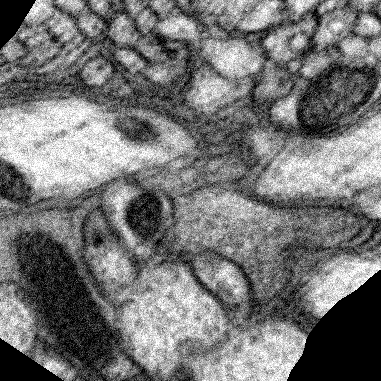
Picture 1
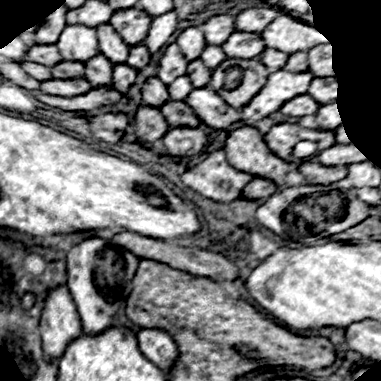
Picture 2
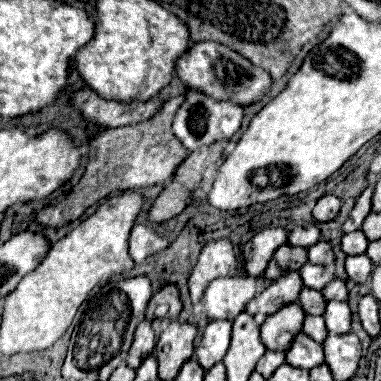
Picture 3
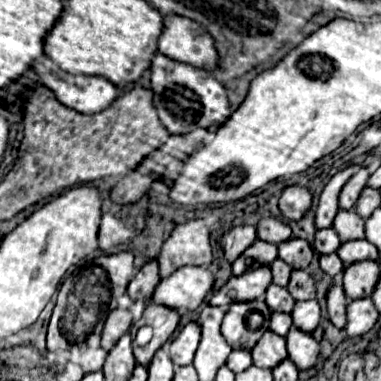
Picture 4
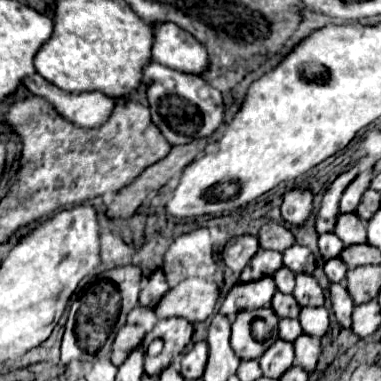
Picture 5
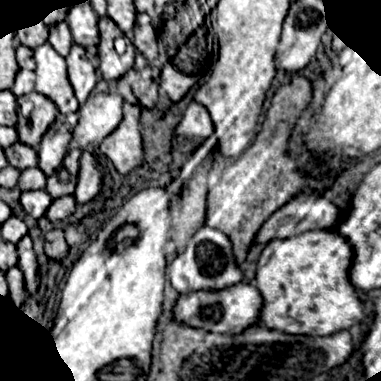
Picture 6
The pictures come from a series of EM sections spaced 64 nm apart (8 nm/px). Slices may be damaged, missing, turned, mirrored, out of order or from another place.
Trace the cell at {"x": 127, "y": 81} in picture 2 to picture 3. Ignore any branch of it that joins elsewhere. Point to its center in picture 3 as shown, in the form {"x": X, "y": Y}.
{"x": 356, "y": 243}

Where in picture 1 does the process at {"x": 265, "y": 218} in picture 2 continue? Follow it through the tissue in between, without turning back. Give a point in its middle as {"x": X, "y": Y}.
{"x": 282, "y": 111}

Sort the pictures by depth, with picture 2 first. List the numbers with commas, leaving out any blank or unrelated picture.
2, 5, 4, 1, 6, 3

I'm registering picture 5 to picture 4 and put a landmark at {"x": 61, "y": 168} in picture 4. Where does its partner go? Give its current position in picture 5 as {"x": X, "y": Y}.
{"x": 69, "y": 187}

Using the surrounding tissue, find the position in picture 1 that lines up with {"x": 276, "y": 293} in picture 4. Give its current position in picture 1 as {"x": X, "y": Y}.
{"x": 166, "y": 12}

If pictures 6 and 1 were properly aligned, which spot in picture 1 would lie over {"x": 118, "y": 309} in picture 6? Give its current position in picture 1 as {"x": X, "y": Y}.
{"x": 56, "y": 147}

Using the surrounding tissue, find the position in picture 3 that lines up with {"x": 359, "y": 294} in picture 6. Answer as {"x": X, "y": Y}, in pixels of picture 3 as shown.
{"x": 79, "y": 12}

